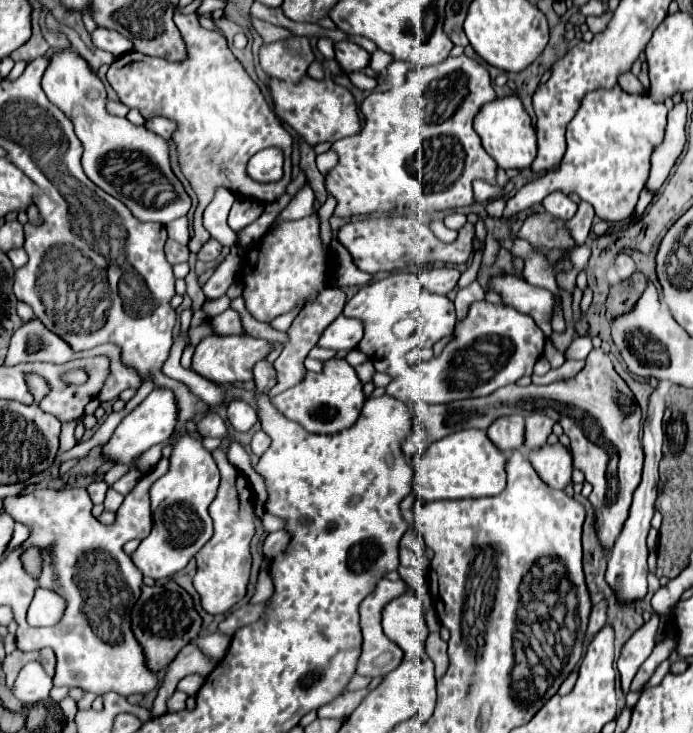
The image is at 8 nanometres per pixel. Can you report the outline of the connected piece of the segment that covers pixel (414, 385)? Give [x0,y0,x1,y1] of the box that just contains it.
[387,301,545,403]

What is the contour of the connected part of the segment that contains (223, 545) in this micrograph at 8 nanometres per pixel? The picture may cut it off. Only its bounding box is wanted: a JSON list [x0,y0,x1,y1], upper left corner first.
[193,453,255,615]

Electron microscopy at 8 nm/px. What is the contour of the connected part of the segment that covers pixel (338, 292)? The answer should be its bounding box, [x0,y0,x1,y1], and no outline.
[269,287,347,397]

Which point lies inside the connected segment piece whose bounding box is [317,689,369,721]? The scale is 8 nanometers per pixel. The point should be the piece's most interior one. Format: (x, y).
(342, 706)

